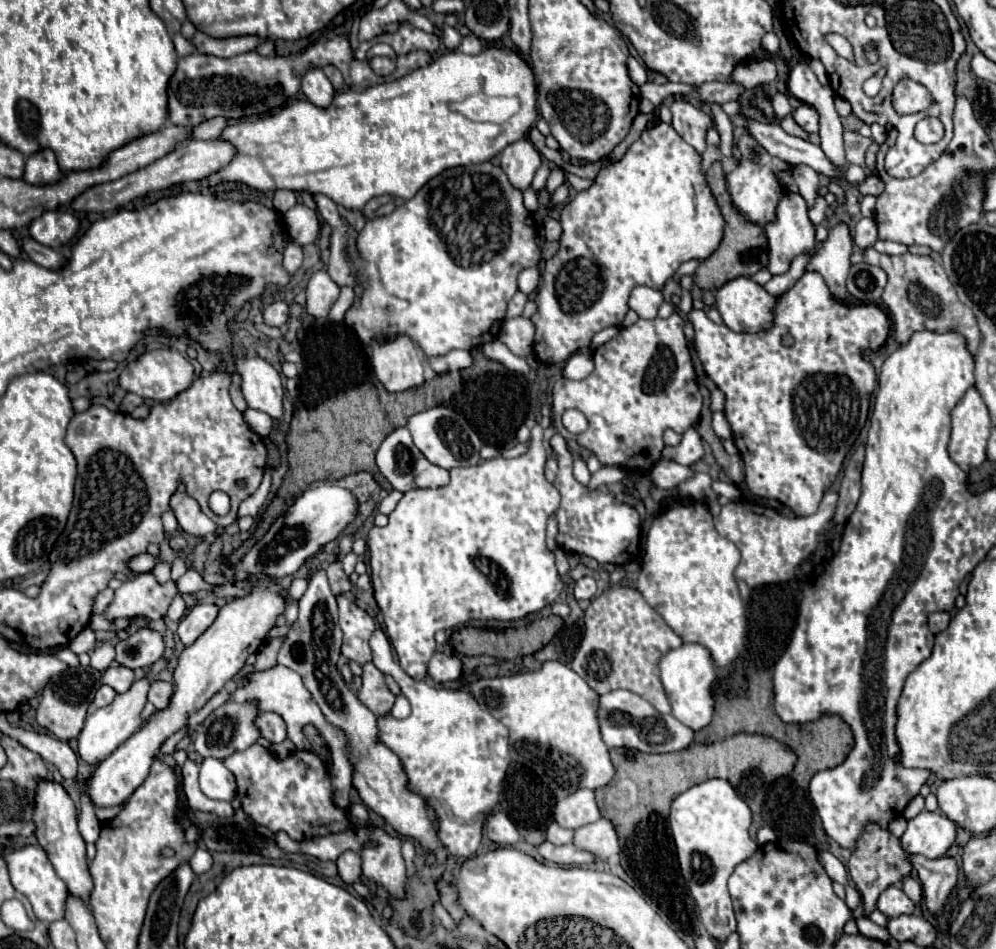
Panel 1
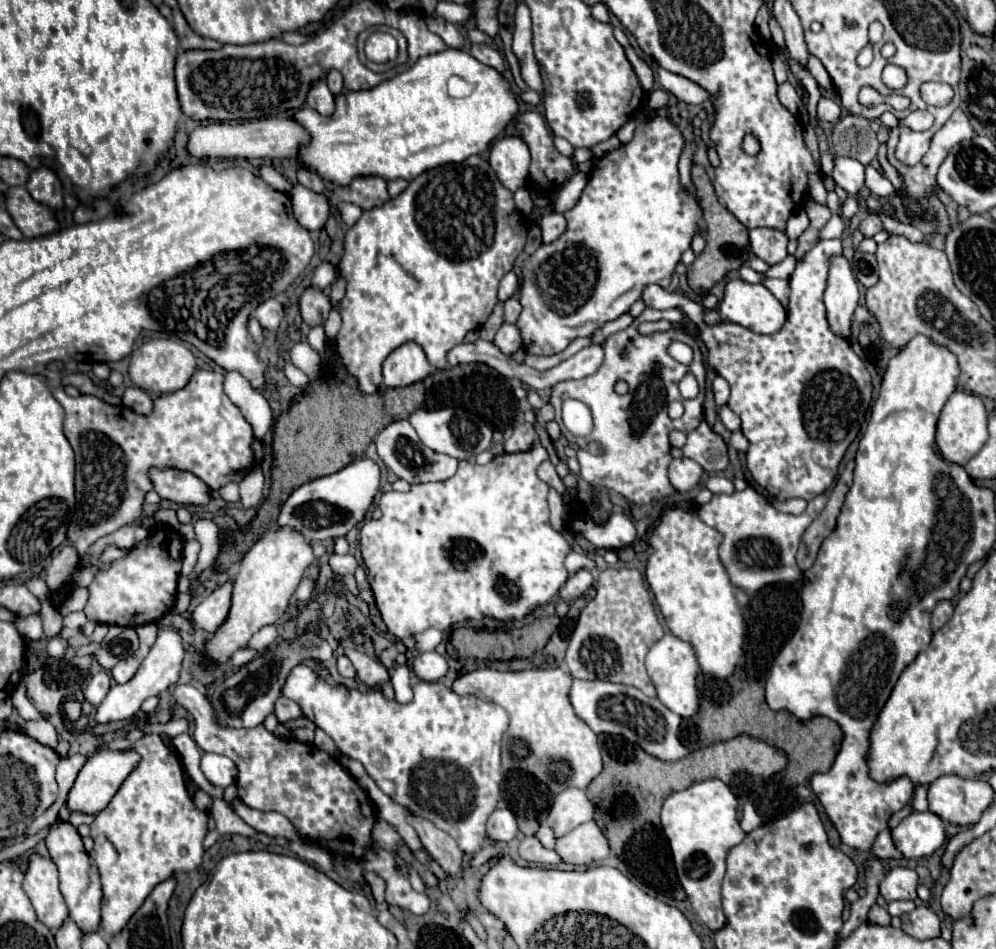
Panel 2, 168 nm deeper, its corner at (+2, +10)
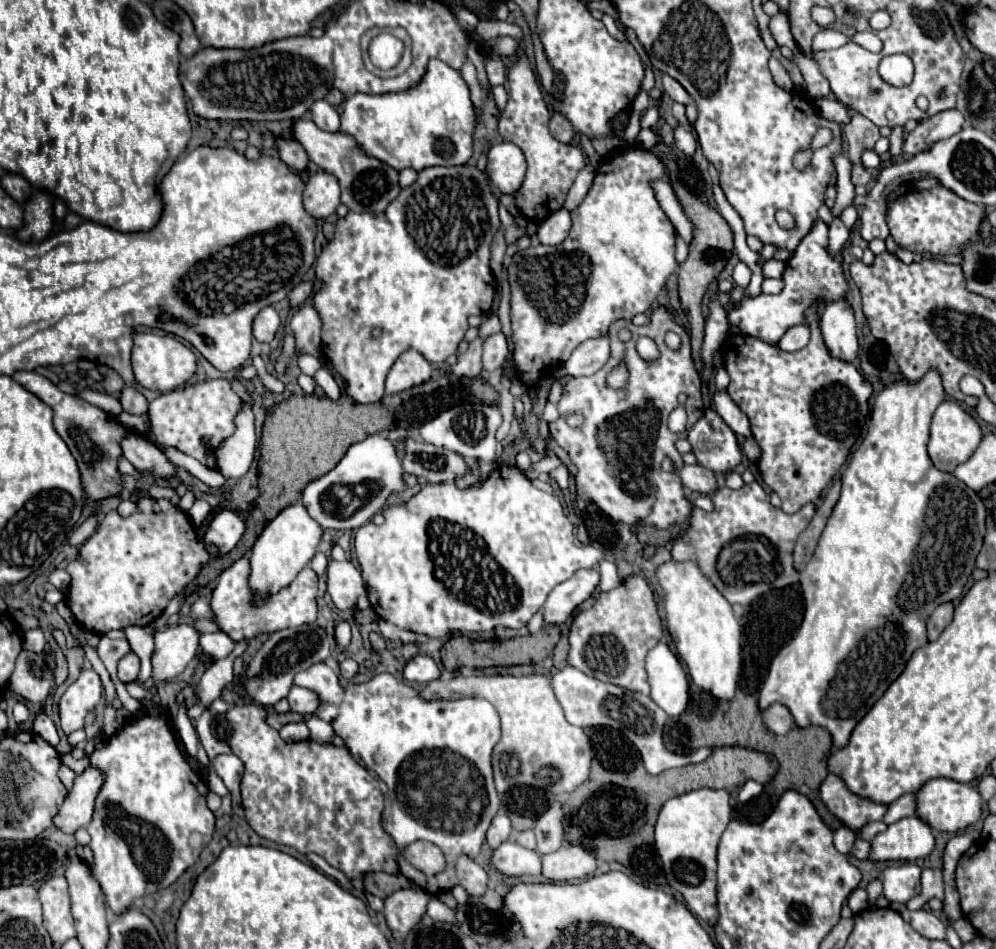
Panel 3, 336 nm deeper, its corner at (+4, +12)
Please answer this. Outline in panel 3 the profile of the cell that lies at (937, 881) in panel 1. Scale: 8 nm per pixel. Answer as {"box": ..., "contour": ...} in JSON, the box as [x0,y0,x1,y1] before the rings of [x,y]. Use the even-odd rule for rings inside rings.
{"box":[851,840,869,860],"contour":[[[857,840],[855,844],[853,844],[853,848],[851,848],[851,854],[857,858],[857,860],[867,860],[869,858],[869,842],[865,842],[865,840]]]}

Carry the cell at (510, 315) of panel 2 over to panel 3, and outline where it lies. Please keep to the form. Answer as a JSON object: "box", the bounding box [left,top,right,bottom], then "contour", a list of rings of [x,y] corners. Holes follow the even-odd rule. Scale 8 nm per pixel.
{"box":[479,314,501,338],"contour":[[[497,314],[489,316],[489,320],[485,320],[481,326],[479,326],[479,338],[487,338],[491,334],[497,334],[501,332],[501,322],[497,318]]]}

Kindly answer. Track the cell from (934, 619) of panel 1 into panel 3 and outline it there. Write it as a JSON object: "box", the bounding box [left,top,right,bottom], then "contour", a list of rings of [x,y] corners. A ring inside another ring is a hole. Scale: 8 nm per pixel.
{"box":[927,604,953,642],"contour":[[[941,604],[933,614],[931,614],[931,618],[929,618],[929,622],[927,622],[927,632],[929,632],[929,642],[933,642],[933,640],[937,640],[939,638],[939,634],[951,624],[951,620],[953,620],[953,604]]]}

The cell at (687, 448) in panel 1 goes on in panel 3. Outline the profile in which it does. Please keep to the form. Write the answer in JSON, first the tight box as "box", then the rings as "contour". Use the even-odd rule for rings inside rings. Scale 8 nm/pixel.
{"box":[687,408,743,472],"contour":[[[713,408],[705,410],[689,430],[687,440],[691,442],[699,464],[713,472],[731,472],[743,458],[735,432]]]}

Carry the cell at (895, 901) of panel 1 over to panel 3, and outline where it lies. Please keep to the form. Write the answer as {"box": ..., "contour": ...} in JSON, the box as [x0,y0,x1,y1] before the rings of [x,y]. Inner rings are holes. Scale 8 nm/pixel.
{"box":[883,862,921,904],"contour":[[[907,862],[883,870],[883,896],[889,900],[889,904],[893,902],[907,904],[919,892],[921,892],[921,866]]]}

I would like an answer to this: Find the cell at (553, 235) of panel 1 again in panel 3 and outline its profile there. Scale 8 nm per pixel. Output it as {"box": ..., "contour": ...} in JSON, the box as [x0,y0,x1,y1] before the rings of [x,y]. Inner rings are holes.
{"box":[537,208,571,246],"contour":[[[561,208],[557,214],[551,214],[549,218],[545,218],[545,222],[539,224],[537,236],[541,240],[541,244],[549,244],[549,246],[559,246],[571,230],[571,216],[565,208]]]}

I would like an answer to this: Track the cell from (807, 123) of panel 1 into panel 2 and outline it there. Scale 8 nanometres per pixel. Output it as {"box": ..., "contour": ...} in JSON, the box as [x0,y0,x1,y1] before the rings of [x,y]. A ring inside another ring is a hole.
{"box":[817,98,841,124],"contour":[[[821,98],[819,104],[817,104],[817,118],[819,122],[829,122],[829,124],[835,124],[835,120],[839,120],[841,116],[841,108],[835,100],[831,98]]]}

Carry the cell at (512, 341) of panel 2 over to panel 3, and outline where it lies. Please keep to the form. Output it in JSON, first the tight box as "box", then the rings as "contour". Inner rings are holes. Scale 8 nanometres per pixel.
{"box":[483,332,509,372],"contour":[[[497,332],[493,336],[489,336],[483,342],[483,370],[493,372],[497,368],[503,366],[505,358],[507,358],[509,350],[507,350],[507,340],[503,332]]]}

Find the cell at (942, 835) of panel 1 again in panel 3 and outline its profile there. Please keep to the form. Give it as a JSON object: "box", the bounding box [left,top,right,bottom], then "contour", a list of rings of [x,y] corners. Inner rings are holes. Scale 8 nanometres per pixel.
{"box":[871,816,935,862],"contour":[[[917,816],[901,818],[871,840],[873,862],[915,862],[931,854],[935,846],[931,828]]]}

